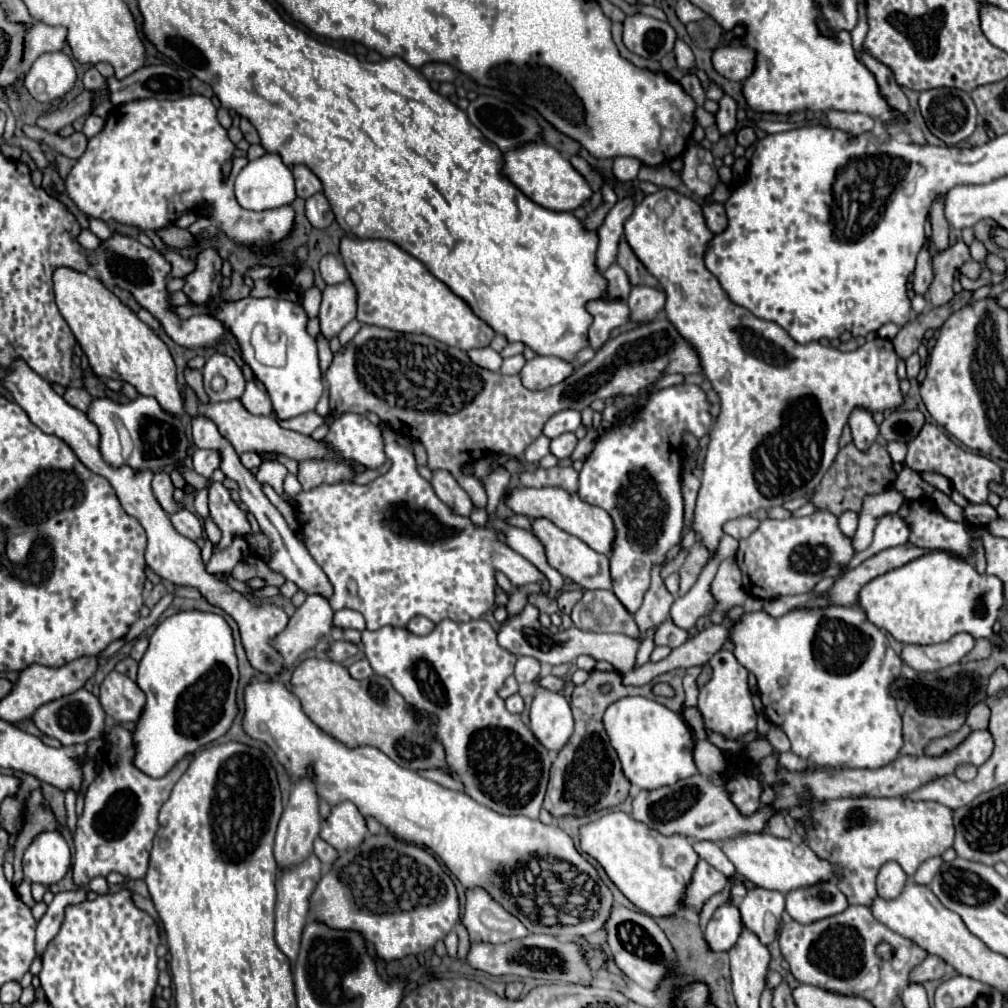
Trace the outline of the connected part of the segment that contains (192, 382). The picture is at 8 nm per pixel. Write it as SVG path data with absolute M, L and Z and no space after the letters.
M186 368L184 374L186 374L186 382L188 382L188 386L196 392L198 400L200 400L202 404L208 404L210 398L206 396L206 392L204 392L204 388L202 388L202 372L200 372L200 370L188 370L188 368Z

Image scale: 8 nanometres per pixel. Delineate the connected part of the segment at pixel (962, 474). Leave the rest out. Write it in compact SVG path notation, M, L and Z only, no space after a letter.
M924 424L922 430L918 432L916 438L912 438L908 442L908 454L906 454L906 464L916 470L916 472L932 472L932 474L942 474L944 478L950 480L952 488L962 494L970 504L986 504L988 502L988 482L996 480L1002 482L1002 468L976 452L968 452L962 450L960 446L956 446L946 434L944 430L940 430L934 424Z

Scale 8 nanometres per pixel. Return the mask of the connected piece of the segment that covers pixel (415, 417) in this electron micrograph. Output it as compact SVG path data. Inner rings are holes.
M658 318L636 330L624 332L614 340L608 340L604 348L598 350L594 360L576 368L564 382L546 388L546 390L526 390L520 384L518 376L504 376L498 372L484 370L468 358L464 350L446 346L434 338L422 334L402 334L378 326L364 324L360 332L338 352L334 354L334 362L330 364L326 378L330 384L330 408L334 414L356 412L362 414L366 410L378 414L380 420L388 422L398 434L408 436L412 440L420 440L428 452L428 468L430 470L448 470L458 480L458 484L468 492L476 508L486 508L486 492L476 478L462 476L460 468L466 462L474 462L482 456L504 452L510 456L522 456L526 446L532 444L542 432L544 420L548 416L574 408L584 410L596 398L610 398L616 394L638 394L650 382L654 382L662 372L672 374L698 374L702 372L702 362L694 346L684 340L670 320Z

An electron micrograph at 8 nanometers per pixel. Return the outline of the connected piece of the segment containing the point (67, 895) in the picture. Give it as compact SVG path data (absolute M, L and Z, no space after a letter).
M78 888L78 890L72 890L72 892L60 892L60 894L54 896L54 900L48 906L46 914L38 922L38 930L36 930L36 950L38 950L38 956L44 952L44 948L48 946L48 942L60 930L60 926L64 922L66 908L72 906L72 904L84 902L86 896L88 896L88 890L86 888Z

